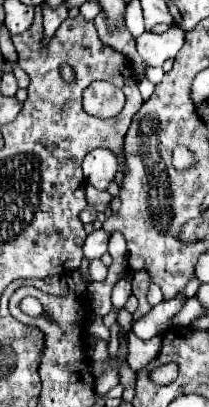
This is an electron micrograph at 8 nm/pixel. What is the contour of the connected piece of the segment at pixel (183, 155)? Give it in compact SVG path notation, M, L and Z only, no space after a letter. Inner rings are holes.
M177 146L177 150L173 152L173 166L177 166L177 170L185 170L191 164L193 164L193 154L183 146Z

